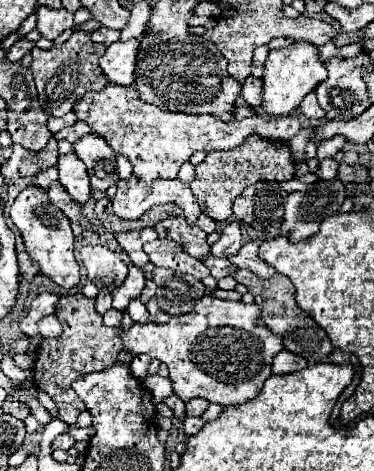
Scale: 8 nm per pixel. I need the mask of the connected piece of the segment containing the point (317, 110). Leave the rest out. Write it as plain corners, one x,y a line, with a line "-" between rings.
310,92
310,94
304,96
304,100
300,104
300,110
308,118
324,118
324,110
318,106
318,100
316,100
314,92

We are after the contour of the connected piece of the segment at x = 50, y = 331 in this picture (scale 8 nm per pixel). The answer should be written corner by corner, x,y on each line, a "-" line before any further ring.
46,316
46,318
42,318
42,320
38,322
38,330
40,330
42,336
52,336
52,338
56,338
56,336
60,336
62,326
60,326
60,322
58,322
56,316

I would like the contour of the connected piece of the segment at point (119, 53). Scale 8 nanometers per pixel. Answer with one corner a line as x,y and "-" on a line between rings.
136,38
128,42
114,42
106,48
106,54
100,58
100,68
108,82
118,86
130,86
134,82
136,50
138,50

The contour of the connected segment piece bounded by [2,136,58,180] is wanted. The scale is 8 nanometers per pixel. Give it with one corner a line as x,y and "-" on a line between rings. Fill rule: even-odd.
52,136
48,146
40,152
30,152
18,146
12,146
12,156
8,162
4,162
2,166
2,176
8,180
14,178
32,178
38,172
44,172
50,166
56,166
58,160
58,146
56,146
56,138
-
20,150
20,152
16,152

